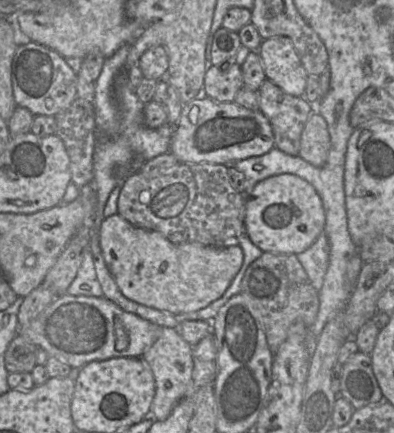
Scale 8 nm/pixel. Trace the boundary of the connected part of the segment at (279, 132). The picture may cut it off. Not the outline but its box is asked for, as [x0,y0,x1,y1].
[258,78,313,155]

